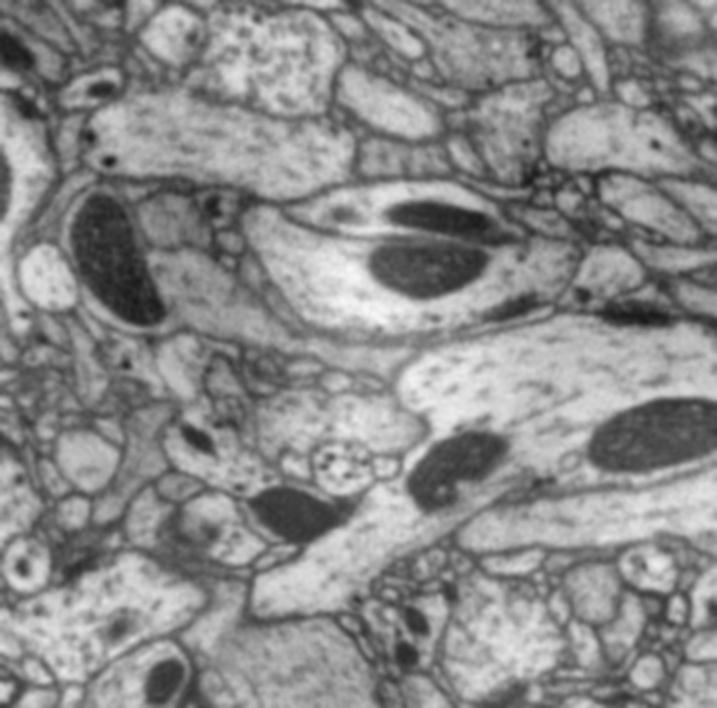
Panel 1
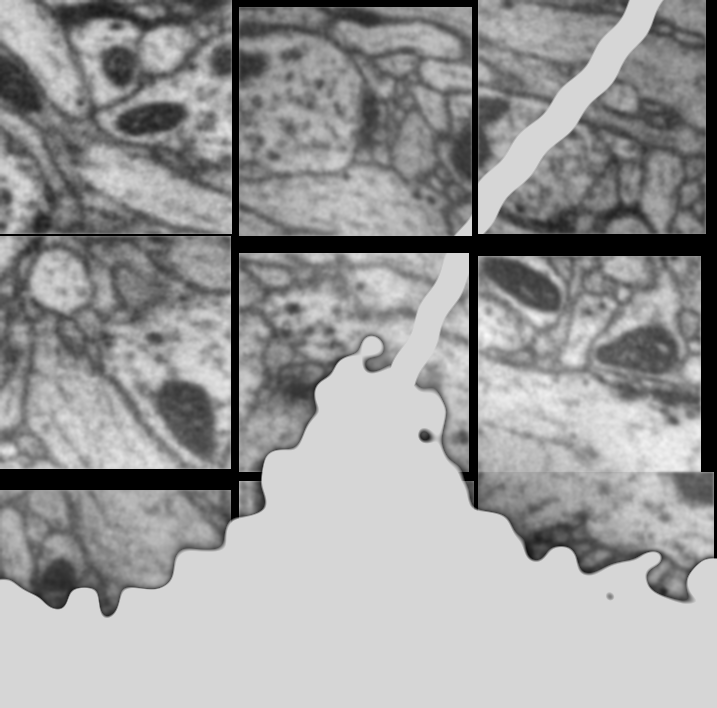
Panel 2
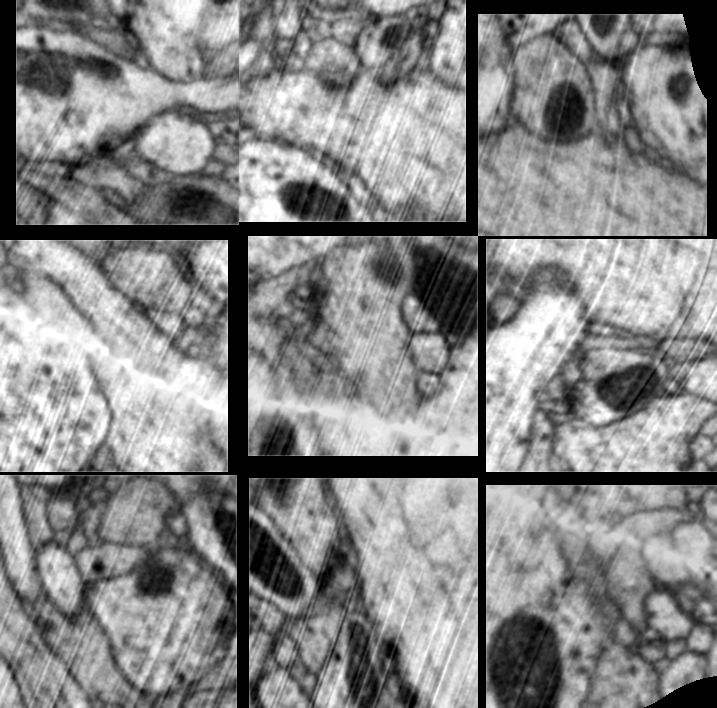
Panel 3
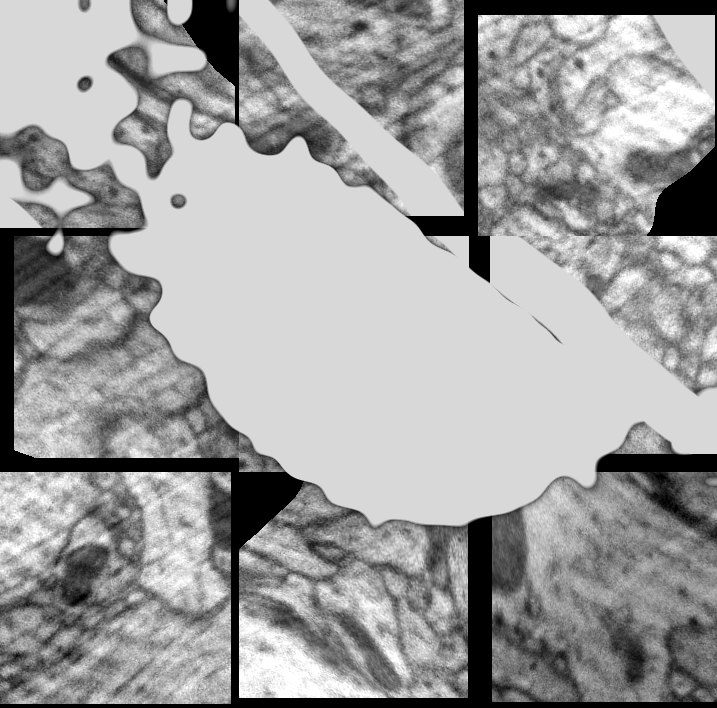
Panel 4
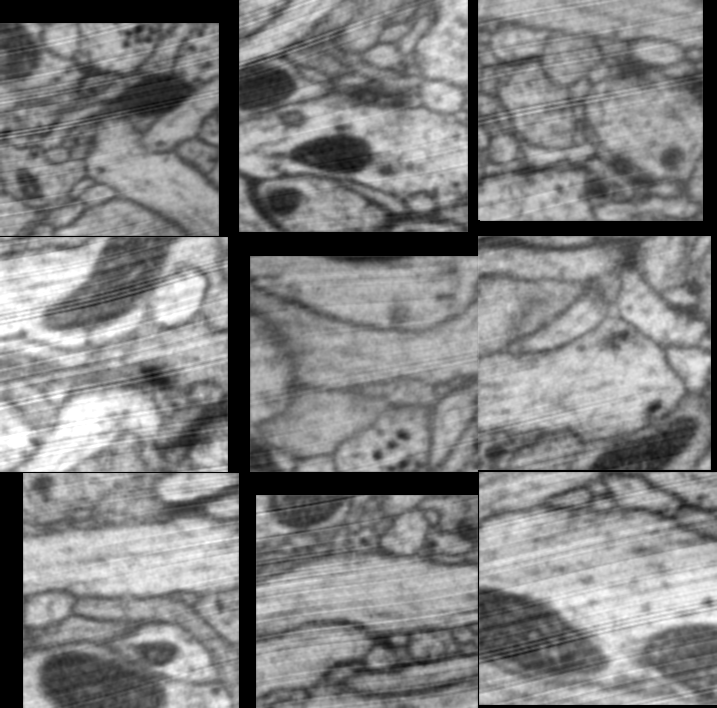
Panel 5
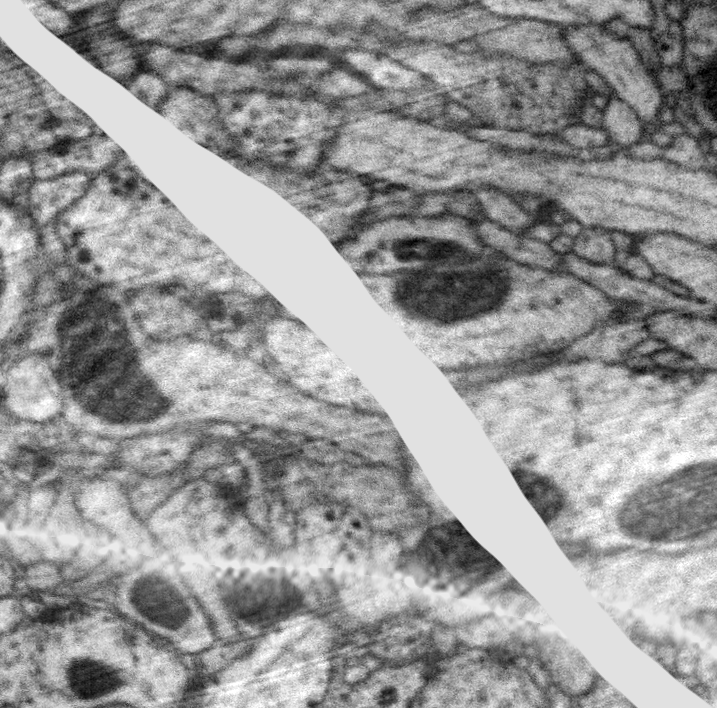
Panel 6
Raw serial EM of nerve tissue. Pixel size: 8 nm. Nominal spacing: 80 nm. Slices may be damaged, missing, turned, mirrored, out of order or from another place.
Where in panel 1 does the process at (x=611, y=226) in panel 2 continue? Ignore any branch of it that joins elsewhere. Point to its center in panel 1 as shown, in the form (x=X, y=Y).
(x=635, y=202)

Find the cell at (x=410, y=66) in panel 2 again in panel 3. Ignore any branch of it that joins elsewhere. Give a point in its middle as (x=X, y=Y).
(x=34, y=497)

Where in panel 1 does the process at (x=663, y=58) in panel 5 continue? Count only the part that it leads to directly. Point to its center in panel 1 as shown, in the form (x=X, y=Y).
(x=523, y=563)

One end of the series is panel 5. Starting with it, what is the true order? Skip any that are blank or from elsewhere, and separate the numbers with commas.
5, 6, 1, 4, 3, 2

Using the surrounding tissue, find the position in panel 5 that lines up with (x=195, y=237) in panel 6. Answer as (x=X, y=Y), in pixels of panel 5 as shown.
(x=530, y=384)

